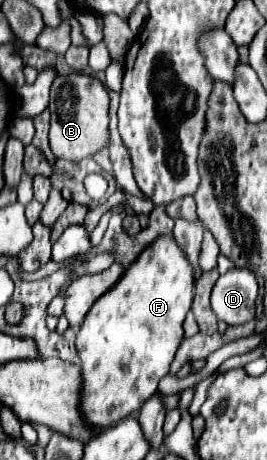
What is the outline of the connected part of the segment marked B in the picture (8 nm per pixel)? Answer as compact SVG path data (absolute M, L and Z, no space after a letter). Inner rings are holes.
M79 71L69 75L57 75L51 85L51 131L49 147L57 159L81 161L91 157L109 143L109 95L97 77L81 75Z

